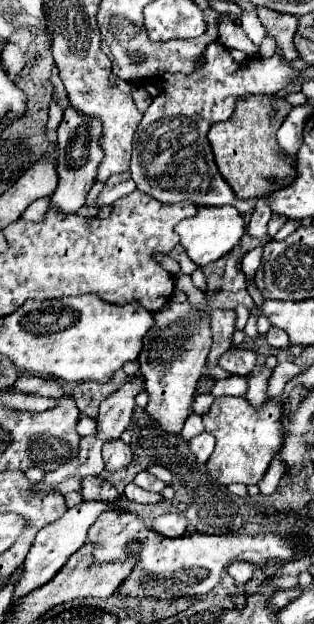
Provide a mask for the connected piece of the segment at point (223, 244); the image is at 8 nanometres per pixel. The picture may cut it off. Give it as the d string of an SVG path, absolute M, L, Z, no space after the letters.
M202 206L194 216L182 220L176 226L176 234L180 236L180 244L184 246L188 258L196 266L206 266L212 260L218 260L224 254L228 254L240 242L240 238L244 234L244 218L232 206L224 206L224 208Z

